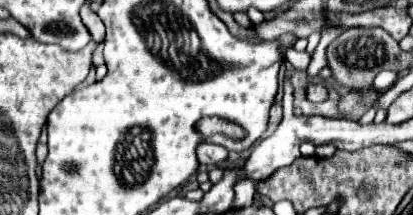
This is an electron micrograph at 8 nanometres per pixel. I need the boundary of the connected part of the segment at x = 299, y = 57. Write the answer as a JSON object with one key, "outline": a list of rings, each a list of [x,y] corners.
{"outline":[[[293,48],[287,50],[285,58],[287,58],[295,68],[299,68],[299,70],[305,70],[307,64],[309,64],[309,54],[307,54],[307,52],[295,52]]]}

